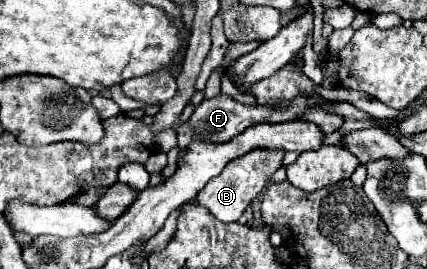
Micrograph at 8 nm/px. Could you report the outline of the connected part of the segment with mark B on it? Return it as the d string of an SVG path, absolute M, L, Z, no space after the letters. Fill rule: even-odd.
M255 148L235 160L231 160L219 176L209 180L205 188L201 188L195 200L205 206L217 220L221 222L237 222L243 210L261 194L265 184L269 182L271 174L283 166L285 150L269 150L269 148Z

